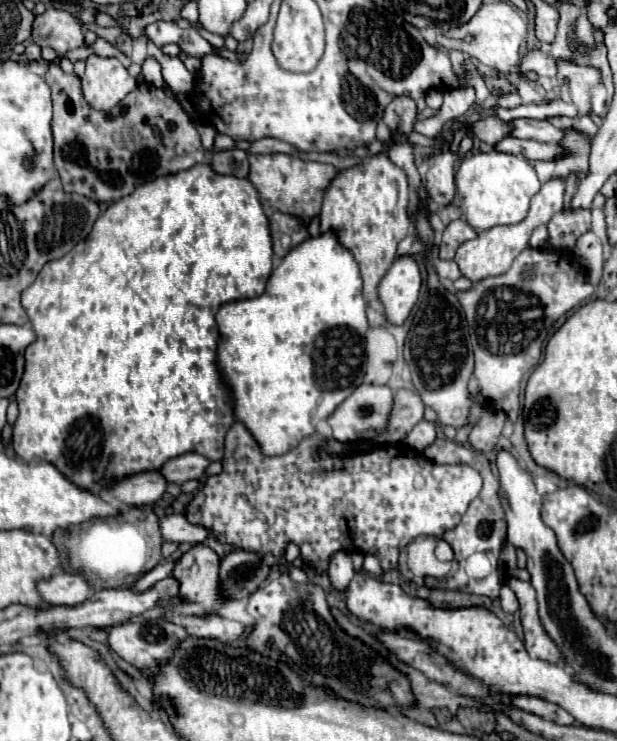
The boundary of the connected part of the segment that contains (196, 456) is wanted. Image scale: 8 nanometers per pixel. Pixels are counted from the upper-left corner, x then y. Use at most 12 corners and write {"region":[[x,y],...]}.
{"region":[[184,453],[162,467],[168,483],[200,479],[210,461]]}

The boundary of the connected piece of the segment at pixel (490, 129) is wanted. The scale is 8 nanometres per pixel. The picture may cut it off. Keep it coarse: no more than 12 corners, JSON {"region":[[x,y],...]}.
{"region":[[496,115],[470,127],[474,137],[496,145],[512,135],[512,125]]}

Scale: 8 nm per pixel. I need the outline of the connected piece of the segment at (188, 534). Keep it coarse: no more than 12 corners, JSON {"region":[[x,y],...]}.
{"region":[[184,515],[160,519],[162,537],[174,543],[204,543],[210,531]]}

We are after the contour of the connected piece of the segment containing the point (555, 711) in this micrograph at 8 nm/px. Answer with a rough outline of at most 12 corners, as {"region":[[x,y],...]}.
{"region":[[530,695],[512,697],[512,705],[558,725],[576,719],[560,705]]}

